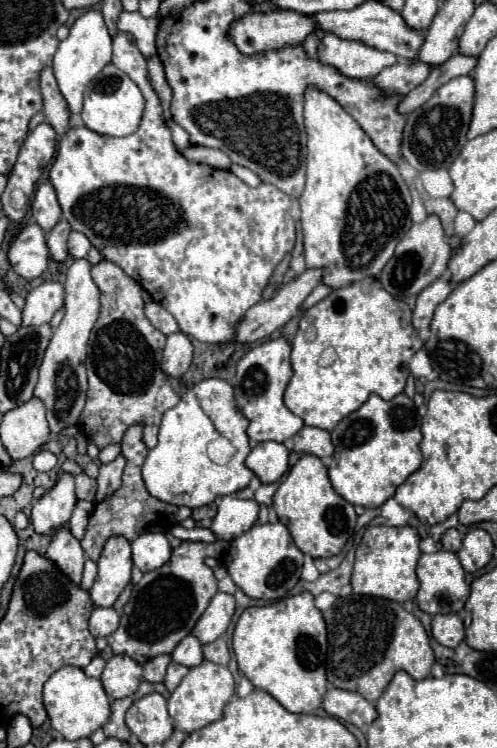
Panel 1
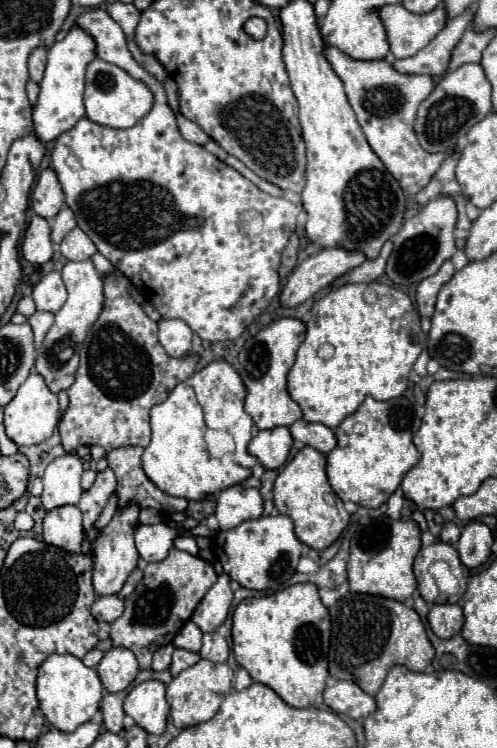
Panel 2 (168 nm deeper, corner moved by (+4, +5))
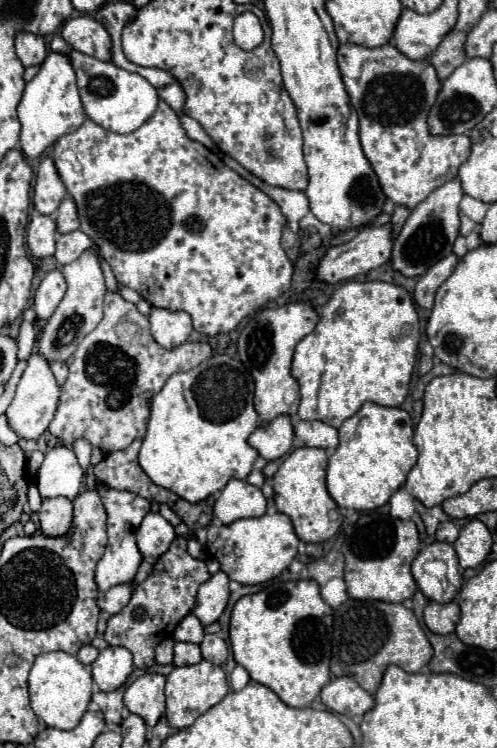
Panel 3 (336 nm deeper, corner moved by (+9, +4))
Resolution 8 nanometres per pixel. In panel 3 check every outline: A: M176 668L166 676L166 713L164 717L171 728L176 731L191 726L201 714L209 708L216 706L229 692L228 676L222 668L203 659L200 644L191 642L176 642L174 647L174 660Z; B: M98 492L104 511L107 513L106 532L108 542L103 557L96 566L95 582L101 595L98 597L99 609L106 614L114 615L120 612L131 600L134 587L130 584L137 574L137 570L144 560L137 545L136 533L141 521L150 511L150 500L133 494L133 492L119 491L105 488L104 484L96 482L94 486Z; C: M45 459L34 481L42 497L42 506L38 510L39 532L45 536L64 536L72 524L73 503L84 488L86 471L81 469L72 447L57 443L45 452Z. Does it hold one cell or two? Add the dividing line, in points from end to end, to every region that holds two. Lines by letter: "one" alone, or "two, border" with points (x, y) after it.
A: two, border (204, 659), (196, 663), (176, 667)
B: two, border (129, 582), (112, 585), (101, 594)
C: two, border (42, 499), (44, 497), (63, 495), (71, 500)

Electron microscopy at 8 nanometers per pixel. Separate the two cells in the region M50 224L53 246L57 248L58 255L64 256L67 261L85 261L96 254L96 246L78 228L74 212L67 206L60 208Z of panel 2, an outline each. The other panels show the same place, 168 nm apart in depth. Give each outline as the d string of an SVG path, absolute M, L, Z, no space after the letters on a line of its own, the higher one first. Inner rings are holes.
M62 206L62 208L60 208L60 211L56 214L56 217L51 220L50 224L50 238L53 246L56 248L62 243L64 236L77 227L74 212L67 206Z
M78 228L69 231L64 240L57 247L58 255L64 256L67 261L85 261L96 254L96 246L88 238L88 235Z

